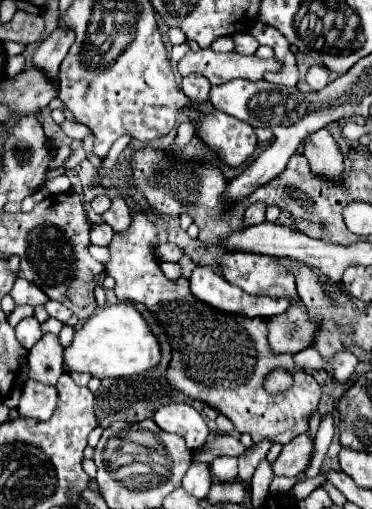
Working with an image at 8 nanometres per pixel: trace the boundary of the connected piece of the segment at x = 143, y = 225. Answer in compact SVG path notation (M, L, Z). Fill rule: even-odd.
M131 211L131 215L131 227L123 233L115 233L109 245L111 259L105 265L105 273L115 279L113 291L119 301L145 305L165 331L171 343L171 361L165 373L169 385L223 413L239 433L249 433L253 443L271 439L285 445L305 433L307 421L321 397L321 387L313 375L301 371L293 363L293 355L273 355L267 341L269 329L265 319L213 311L213 307L199 303L189 291L189 279L167 279L159 269L159 263L149 257L149 245L157 243L153 223L139 211ZM275 367L285 367L295 377L293 387L277 399L263 389L263 377Z

